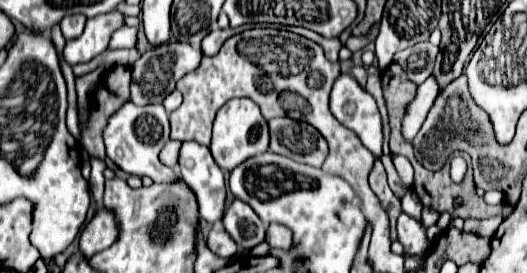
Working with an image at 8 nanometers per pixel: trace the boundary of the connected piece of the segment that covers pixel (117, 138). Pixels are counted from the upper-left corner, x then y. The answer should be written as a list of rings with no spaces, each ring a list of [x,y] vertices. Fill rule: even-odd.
[[[127,103],[125,107],[121,107],[107,123],[103,139],[105,139],[105,149],[107,149],[107,157],[125,173],[129,175],[147,175],[151,177],[155,183],[171,183],[175,179],[173,169],[165,167],[159,161],[159,153],[161,147],[169,141],[169,113],[165,111],[163,105],[133,105]]]

